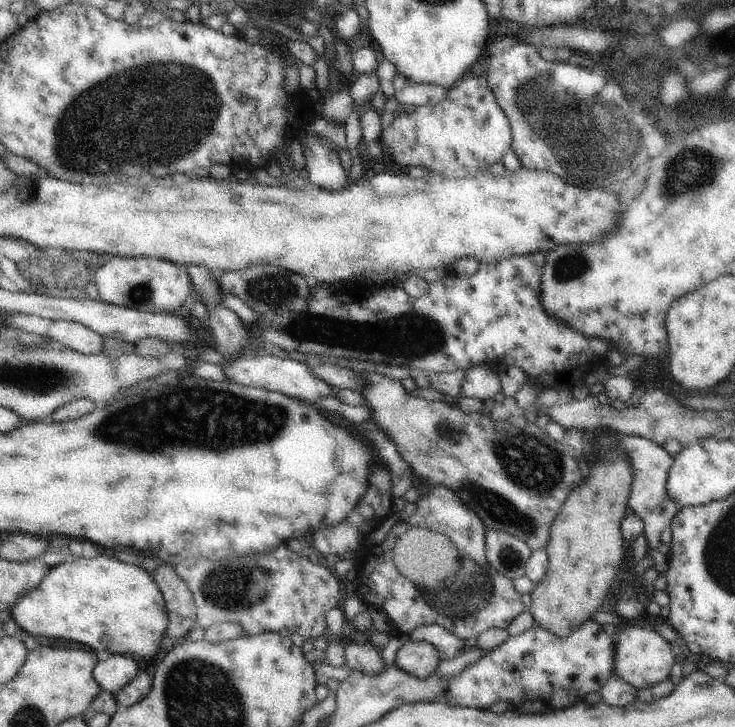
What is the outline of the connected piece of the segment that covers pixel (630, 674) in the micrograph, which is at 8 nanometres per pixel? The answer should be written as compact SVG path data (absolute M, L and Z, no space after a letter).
M630 626L615 635L614 675L637 690L651 688L670 674L676 649L657 631L646 626Z

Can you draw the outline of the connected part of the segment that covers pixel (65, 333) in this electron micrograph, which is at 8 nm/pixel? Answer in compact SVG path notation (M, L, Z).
M55 321L49 326L50 338L59 346L68 346L80 354L101 354L103 338L92 328L73 321Z

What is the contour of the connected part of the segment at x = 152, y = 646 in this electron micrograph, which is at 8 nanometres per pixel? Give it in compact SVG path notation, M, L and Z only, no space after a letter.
M100 554L96 558L70 558L66 562L50 567L49 571L42 577L42 580L38 583L36 588L30 589L30 592L21 596L16 604L11 608L10 616L12 620L19 626L22 630L23 636L34 636L39 640L45 638L64 638L64 640L74 640L74 642L80 642L84 646L92 651L95 651L101 656L106 655L126 655L130 657L144 657L149 659L158 652L160 640L163 638L167 627L167 614L165 608L163 594L161 590L156 586L154 579L151 574L146 572L142 567L138 565L131 565L118 561L113 556L108 556L108 554Z

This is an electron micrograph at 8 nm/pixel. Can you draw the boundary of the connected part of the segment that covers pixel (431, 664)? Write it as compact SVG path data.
M409 641L398 650L395 667L418 680L426 680L435 675L440 660L439 652L432 644Z

